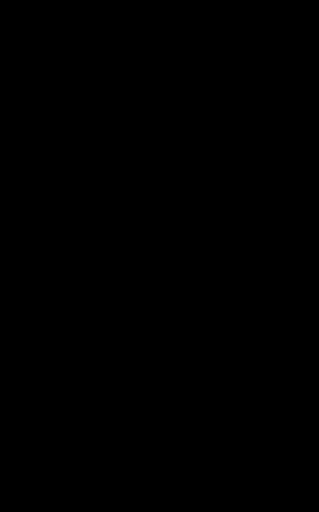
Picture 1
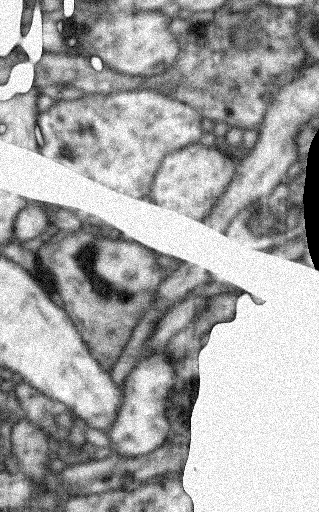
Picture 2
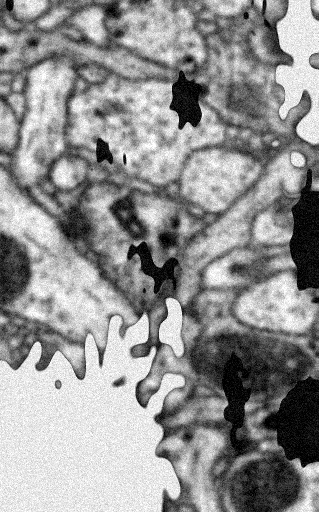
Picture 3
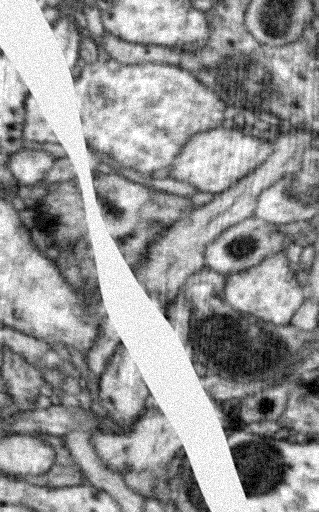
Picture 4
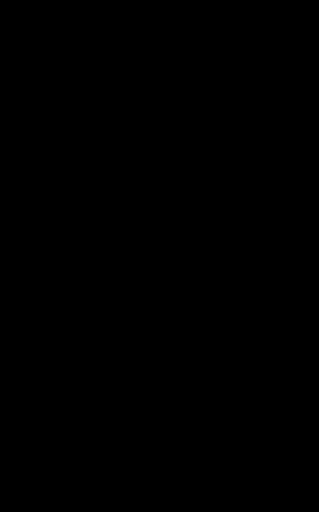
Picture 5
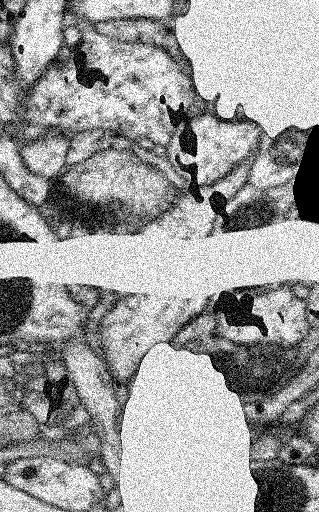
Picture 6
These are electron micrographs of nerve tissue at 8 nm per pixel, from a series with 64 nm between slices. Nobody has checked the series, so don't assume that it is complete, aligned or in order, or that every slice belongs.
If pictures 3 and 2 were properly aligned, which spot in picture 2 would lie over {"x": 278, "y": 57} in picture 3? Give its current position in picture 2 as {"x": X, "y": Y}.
{"x": 250, "y": 50}

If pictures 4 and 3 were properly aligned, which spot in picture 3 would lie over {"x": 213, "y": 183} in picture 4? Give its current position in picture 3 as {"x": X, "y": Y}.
{"x": 213, "y": 205}

